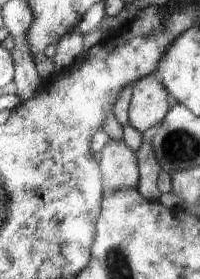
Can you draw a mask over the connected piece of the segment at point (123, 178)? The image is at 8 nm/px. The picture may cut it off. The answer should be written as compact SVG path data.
M109 137L102 146L99 160L102 174L102 189L105 191L121 187L137 187L140 181L136 152L121 138Z

